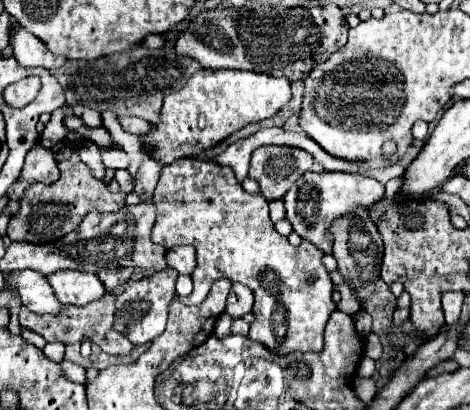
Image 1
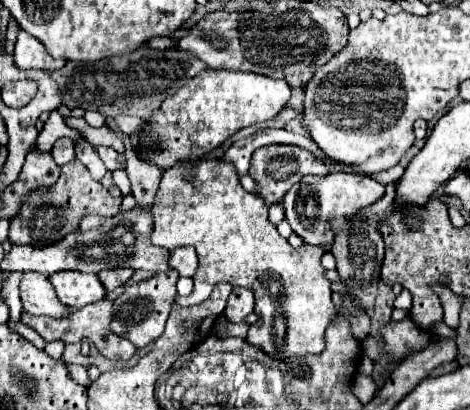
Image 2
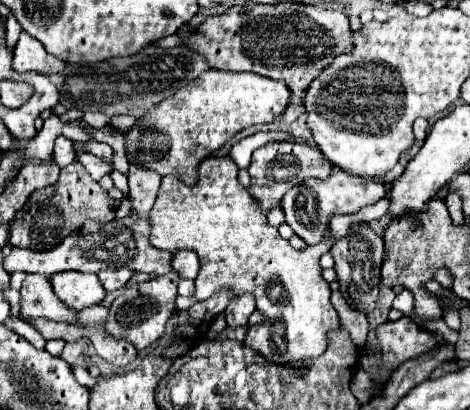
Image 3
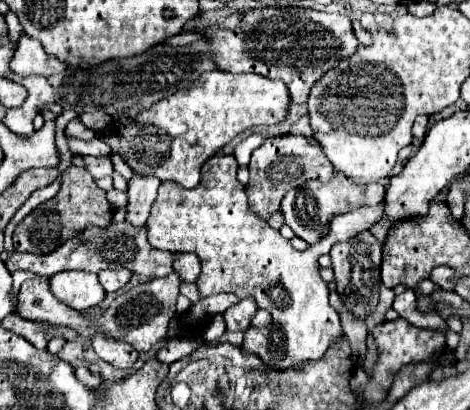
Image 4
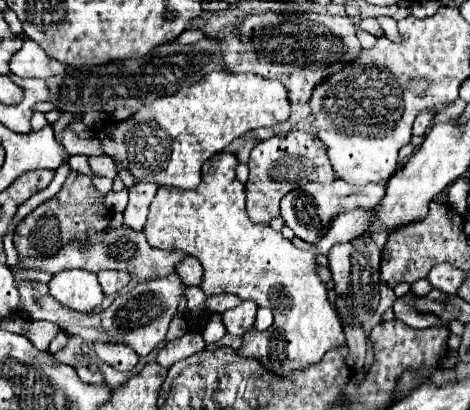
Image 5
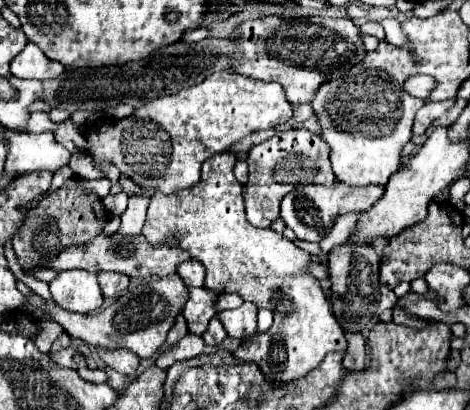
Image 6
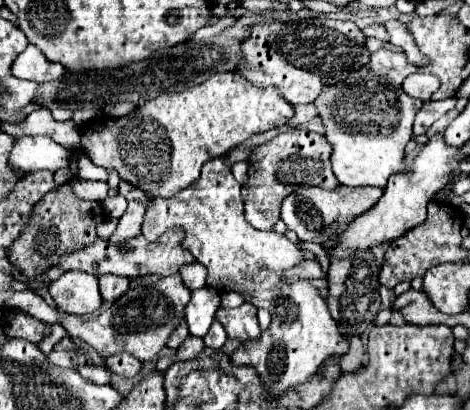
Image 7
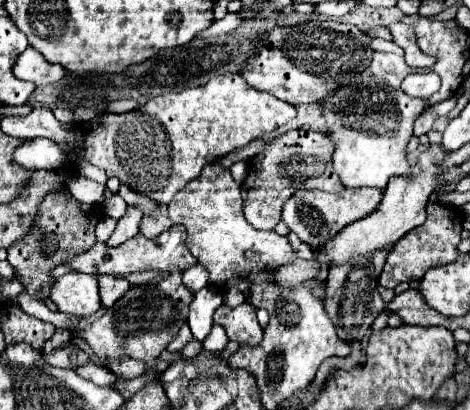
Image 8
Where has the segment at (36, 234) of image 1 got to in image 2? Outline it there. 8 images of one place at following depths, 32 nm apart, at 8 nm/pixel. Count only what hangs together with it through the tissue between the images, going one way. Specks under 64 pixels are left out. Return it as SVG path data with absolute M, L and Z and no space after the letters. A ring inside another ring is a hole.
M74 158L72 162L62 166L62 174L54 186L36 188L32 190L30 196L26 196L20 214L10 220L8 238L12 244L32 244L32 246L54 244L62 240L66 234L74 232L80 220L88 214L100 214L100 216L118 214L122 198L124 196L112 196L98 180L90 176L88 168L78 158Z

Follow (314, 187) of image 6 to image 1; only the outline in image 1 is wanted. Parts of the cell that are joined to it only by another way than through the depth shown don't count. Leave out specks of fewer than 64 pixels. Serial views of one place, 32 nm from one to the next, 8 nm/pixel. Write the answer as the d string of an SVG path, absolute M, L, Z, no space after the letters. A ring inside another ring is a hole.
M306 172L296 180L296 184L284 196L286 216L292 228L302 236L316 244L324 254L332 254L332 236L326 226L332 224L336 218L334 214L352 212L356 206L370 206L384 196L384 184L374 178L366 178L360 174L346 174L346 172Z

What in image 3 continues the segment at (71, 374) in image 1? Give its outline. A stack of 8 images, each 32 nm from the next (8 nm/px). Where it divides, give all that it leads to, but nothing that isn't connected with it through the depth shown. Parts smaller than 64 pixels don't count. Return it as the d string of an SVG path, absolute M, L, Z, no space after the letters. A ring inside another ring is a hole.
M72 366L72 374L74 374L76 380L78 380L82 386L86 386L86 388L92 388L92 386L98 382L96 378L92 378L92 376L88 374L86 368L80 368L80 366Z

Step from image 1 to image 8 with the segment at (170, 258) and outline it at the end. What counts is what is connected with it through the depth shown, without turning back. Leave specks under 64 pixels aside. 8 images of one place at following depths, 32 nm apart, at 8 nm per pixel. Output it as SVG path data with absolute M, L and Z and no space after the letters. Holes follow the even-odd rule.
M194 264L192 268L186 268L182 272L182 276L184 276L184 286L192 292L196 292L208 284L208 272L204 272L202 264Z

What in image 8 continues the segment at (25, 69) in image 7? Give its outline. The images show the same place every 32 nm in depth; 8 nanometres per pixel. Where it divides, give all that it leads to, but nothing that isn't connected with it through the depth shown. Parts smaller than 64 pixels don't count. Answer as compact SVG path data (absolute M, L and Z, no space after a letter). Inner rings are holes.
M28 46L24 50L24 54L18 56L16 64L14 64L14 76L20 80L30 80L38 86L42 84L52 84L58 82L66 70L58 64L48 64L44 60L44 56L40 56L40 52L36 52L32 46Z

